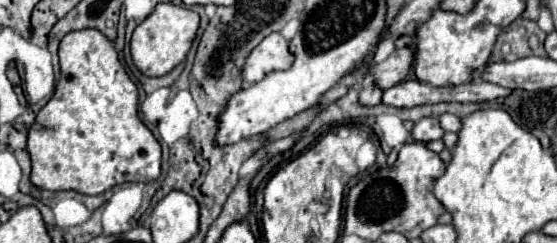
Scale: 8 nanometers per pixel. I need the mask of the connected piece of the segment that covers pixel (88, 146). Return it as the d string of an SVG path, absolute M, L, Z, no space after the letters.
M95 28L69 32L59 46L61 78L51 100L37 112L29 128L27 152L31 156L31 182L43 190L75 190L103 194L125 182L149 182L161 172L161 146L137 116L137 86L121 66L113 44Z

